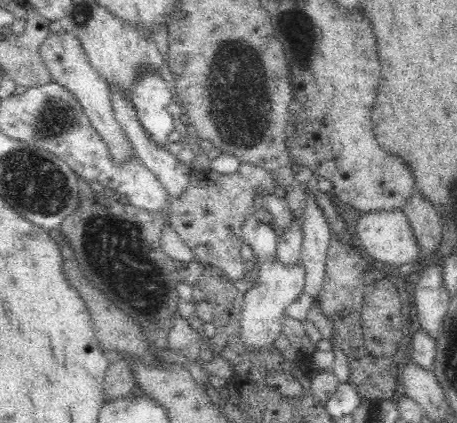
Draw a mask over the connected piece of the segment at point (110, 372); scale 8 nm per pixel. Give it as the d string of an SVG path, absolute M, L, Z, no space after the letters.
M126 360L109 363L105 377L104 401L128 396L136 383L134 371Z

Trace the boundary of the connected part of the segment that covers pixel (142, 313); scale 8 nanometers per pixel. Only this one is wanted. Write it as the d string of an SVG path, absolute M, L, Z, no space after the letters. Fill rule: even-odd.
M98 192L92 198L80 196L80 202L78 210L64 218L59 226L72 242L84 276L106 294L110 302L118 304L126 316L134 316L148 340L162 340L164 344L180 300L177 283L185 280L193 286L206 265L200 266L200 262L194 260L188 268L187 263L172 260L157 249L157 240L166 223L164 213L124 205Z

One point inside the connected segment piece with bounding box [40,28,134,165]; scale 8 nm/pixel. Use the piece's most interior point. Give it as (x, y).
(61, 51)

